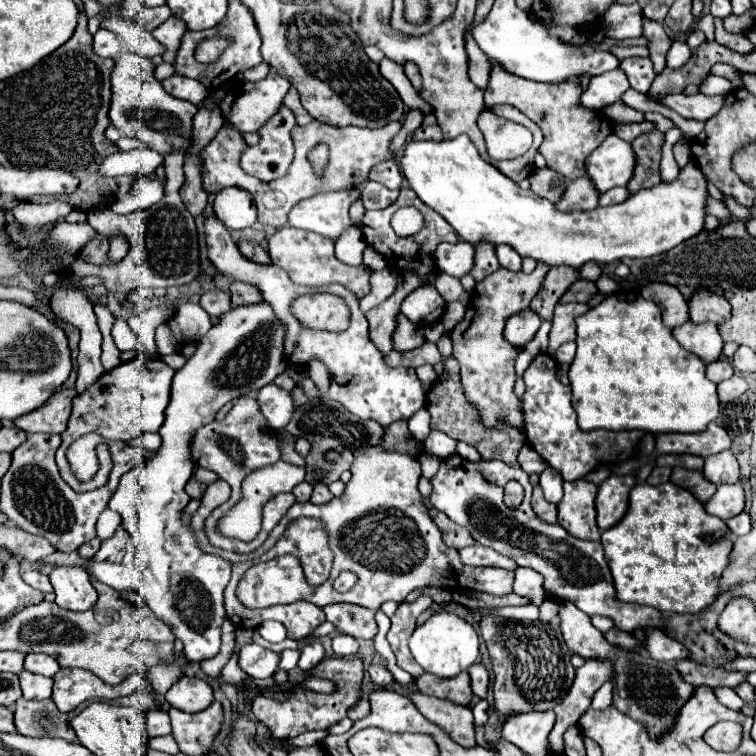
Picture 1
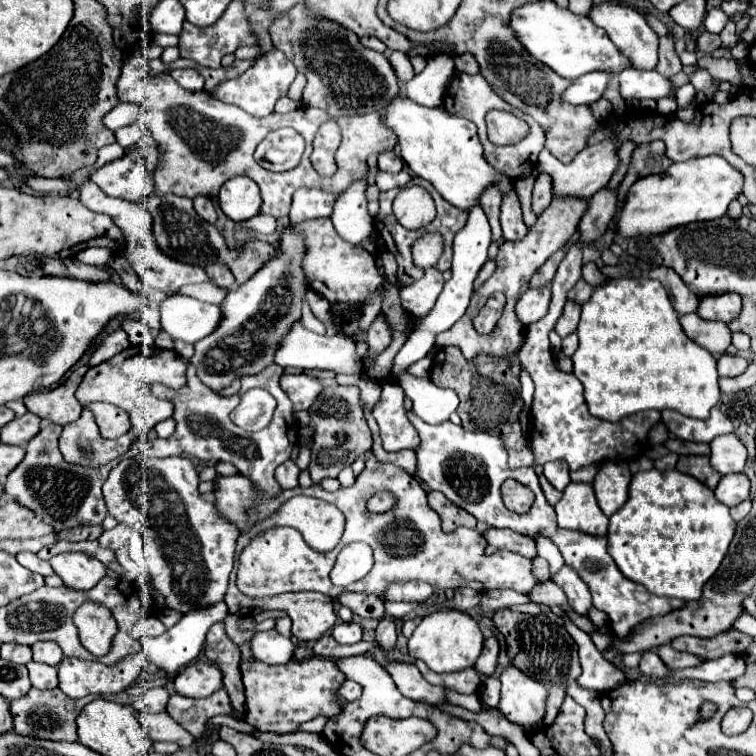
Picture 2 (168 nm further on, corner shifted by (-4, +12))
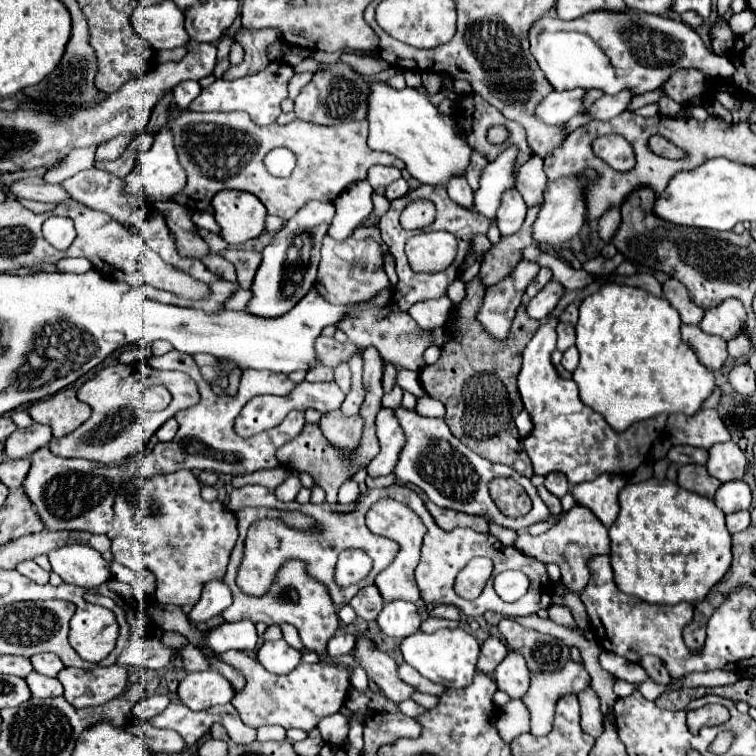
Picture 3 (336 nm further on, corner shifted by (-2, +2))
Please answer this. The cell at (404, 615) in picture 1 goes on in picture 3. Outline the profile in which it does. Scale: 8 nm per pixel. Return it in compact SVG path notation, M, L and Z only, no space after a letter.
M411 546L411 556L397 556L389 568L385 568L377 580L375 586L379 588L383 602L393 600L407 600L407 602L419 602L419 588L413 578L413 570L419 562L419 552L415 546Z

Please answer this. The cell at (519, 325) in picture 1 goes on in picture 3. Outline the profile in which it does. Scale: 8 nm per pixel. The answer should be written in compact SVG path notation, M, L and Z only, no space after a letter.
M551 280L537 296L533 296L527 302L527 316L535 318L535 320L545 320L553 312L553 308L561 300L561 296L563 296L563 286L555 280Z

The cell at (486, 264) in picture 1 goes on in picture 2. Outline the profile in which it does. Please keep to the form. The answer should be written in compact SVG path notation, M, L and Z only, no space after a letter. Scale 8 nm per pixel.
M491 186L487 192L481 196L481 206L489 218L489 224L493 228L493 240L501 238L501 226L499 226L499 206L501 206L501 192L499 188Z

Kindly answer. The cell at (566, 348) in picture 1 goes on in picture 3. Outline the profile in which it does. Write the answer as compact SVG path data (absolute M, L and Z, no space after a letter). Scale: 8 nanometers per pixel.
M571 346L569 350L563 352L561 364L563 364L563 368L569 370L569 372L573 372L573 370L577 368L577 364L579 364L579 354L577 354L577 348L575 348L575 346Z

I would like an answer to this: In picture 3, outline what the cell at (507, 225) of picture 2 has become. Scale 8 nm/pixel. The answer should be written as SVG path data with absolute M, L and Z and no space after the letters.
M517 188L507 190L497 210L497 226L501 230L501 236L515 234L525 220L525 212L527 212L527 204L521 198L521 194L517 192Z

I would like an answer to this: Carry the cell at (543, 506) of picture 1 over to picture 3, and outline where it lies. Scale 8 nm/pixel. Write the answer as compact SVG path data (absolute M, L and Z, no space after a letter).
M537 486L537 490L539 490L539 496L541 496L541 500L547 504L547 508L551 510L551 514L553 516L559 516L561 512L563 512L563 508L561 508L561 500L557 498L557 496L553 496L545 486Z

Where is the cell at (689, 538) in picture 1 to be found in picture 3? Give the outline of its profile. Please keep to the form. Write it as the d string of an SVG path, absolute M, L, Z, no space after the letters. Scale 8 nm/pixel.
M645 480L629 484L619 494L619 516L609 528L611 538L611 568L615 584L631 596L653 604L679 604L701 602L707 592L723 578L731 566L731 534L725 526L725 514L713 500L701 498L671 480Z

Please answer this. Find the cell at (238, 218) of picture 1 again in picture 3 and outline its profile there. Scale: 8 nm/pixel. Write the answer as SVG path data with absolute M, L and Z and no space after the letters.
M223 190L213 198L215 220L221 226L221 238L229 244L241 244L259 236L265 228L265 206L249 192Z

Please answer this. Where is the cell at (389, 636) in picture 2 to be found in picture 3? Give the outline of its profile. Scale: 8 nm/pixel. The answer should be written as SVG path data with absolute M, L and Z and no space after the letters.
M389 602L383 606L377 624L387 636L411 636L419 630L421 616L411 602Z

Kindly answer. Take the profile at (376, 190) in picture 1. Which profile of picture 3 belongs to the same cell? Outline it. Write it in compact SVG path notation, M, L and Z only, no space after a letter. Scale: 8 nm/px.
M399 178L397 182L393 182L393 184L389 184L389 186L385 188L385 198L387 198L387 200L403 198L407 192L409 192L409 184L405 182L405 178Z

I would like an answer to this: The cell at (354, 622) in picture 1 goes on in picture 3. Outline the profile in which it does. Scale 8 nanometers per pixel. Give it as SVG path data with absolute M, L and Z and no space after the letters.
M367 586L367 588L361 588L357 592L357 596L349 602L349 606L355 610L355 614L367 622L375 620L383 608L383 600L381 600L381 594L377 590L377 586Z

